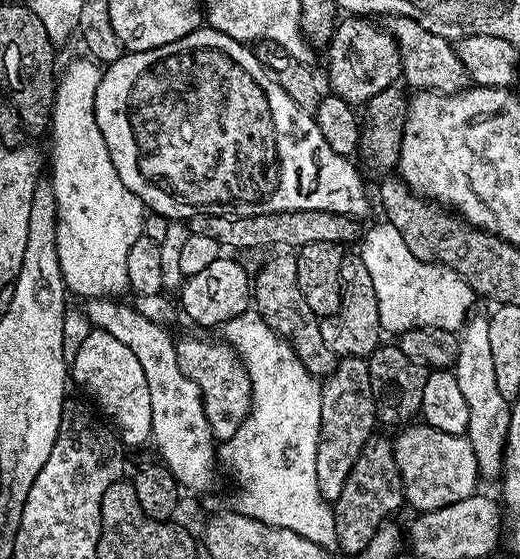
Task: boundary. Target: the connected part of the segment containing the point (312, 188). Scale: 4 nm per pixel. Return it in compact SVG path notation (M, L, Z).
M203 25L198 31L159 48L127 51L117 61L106 64L101 85L97 85L95 116L97 129L101 129L101 137L105 137L109 157L113 157L113 169L117 169L117 177L121 177L124 185L143 202L144 208L163 215L167 220L189 221L194 215L238 217L272 215L278 211L324 211L347 215L350 219L359 221L367 211L367 191L363 188L362 177L359 176L360 168L355 168L348 156L333 153L333 149L325 145L325 137L321 137L321 129L317 129L314 118L297 105L293 105L289 93L281 89L281 85L264 67L258 54L250 46L238 43L225 33L214 31L209 25Z

